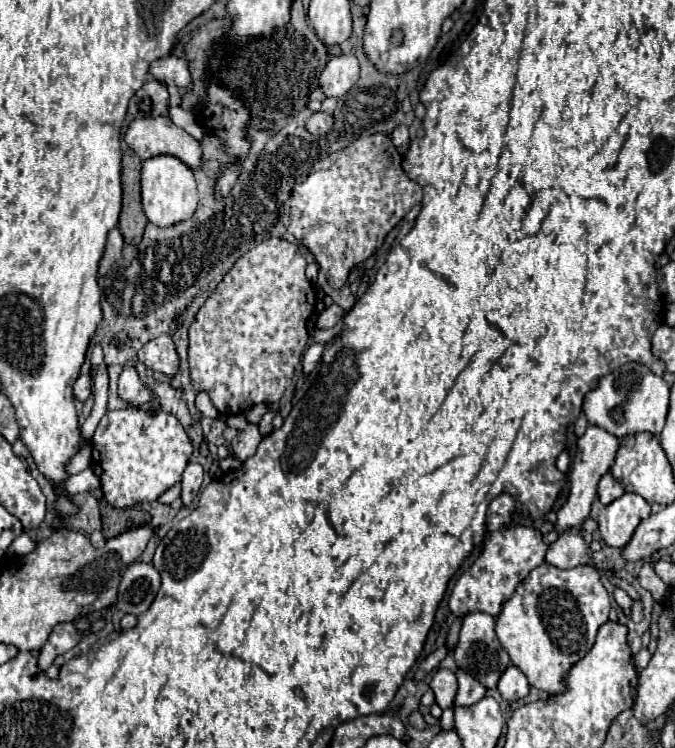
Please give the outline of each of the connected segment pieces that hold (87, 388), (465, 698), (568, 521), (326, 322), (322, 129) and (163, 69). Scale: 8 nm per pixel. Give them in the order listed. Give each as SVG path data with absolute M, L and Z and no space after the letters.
M82 373L74 383L74 397L78 401L86 401L90 395L92 395L92 381L86 373Z
M456 671L458 677L458 693L456 693L456 701L454 707L460 705L474 705L476 701L480 701L486 695L486 687L472 675L468 675L468 671Z
M588 425L586 433L578 439L578 451L576 451L576 457L572 461L572 469L568 473L568 477L570 477L570 497L564 503L564 507L558 511L558 521L556 521L558 531L570 529L570 527L576 527L576 529L582 527L584 519L590 513L590 505L596 497L598 481L600 481L602 475L606 475L610 471L610 465L614 463L614 455L618 451L618 445L620 445L620 439L616 435L604 431L598 425Z
M330 305L330 307L326 307L320 315L318 315L318 319L316 319L316 327L318 329L330 329L330 327L334 327L342 317L344 317L344 309L340 307L340 305Z
M324 111L314 113L314 115L306 121L306 129L308 129L312 135L326 135L326 133L332 129L332 115L330 115L330 113L324 113Z
M168 55L164 59L154 61L150 67L150 73L160 83L166 81L166 85L170 85L170 87L182 87L182 89L192 87L192 75L188 71L188 61L176 57L176 55Z

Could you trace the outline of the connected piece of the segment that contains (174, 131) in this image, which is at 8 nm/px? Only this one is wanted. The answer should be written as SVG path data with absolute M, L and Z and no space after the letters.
M170 117L134 119L124 135L128 147L142 159L172 155L192 171L202 169L202 147L184 129L176 127Z

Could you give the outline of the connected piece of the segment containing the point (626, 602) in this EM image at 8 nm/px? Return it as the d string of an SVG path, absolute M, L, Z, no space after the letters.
M614 589L614 599L616 599L616 603L622 607L622 611L624 611L624 615L626 617L630 617L630 613L632 613L632 605L634 605L634 601L622 591L622 589Z

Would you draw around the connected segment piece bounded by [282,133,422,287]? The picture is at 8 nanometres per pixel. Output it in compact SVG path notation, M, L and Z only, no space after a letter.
M378 133L360 137L348 147L330 153L326 159L316 163L308 175L298 177L290 199L286 201L282 223L316 257L318 265L328 275L328 283L332 287L342 287L350 269L372 257L382 247L386 235L418 201L422 201L422 187L406 177L402 171L402 155L390 143L386 133Z

